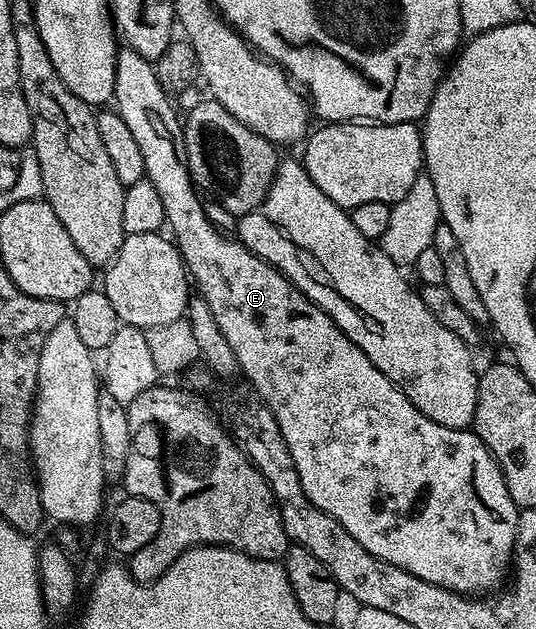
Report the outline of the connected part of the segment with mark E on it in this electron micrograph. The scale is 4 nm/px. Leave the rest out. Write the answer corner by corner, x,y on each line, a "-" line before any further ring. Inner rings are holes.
118,48
113,101
115,102
115,112
123,119
123,123
127,123
131,136
139,146
139,152
143,154
145,180
149,181
151,187
155,187
155,192
159,195
160,202
163,203
164,224
167,229
170,229
168,232
171,234
177,250
181,252
182,259
185,260
185,268
191,274
192,284
199,296
211,307
211,315
215,315
215,323
219,323
219,331
223,331
223,335
227,335
227,343
231,343
231,351
235,351
235,359
239,363
243,377
253,384
252,392
261,398
264,405
271,411
271,415
275,415
275,423
279,423
279,431
283,431
283,439
287,439
291,459
295,459
295,471
299,471
299,483
306,495
309,496
309,501
315,503
315,507
319,507
327,515
331,515
331,519
335,519
340,525
347,527
348,533
358,543
363,543
363,547
367,547
367,551
371,551
371,555
375,555
419,579
427,579
427,583
466,595
485,595
490,591
500,590
503,582
511,573
513,548
517,542
519,506
511,499
505,477
501,474
497,461
489,453
489,448
481,442
476,432
469,429
443,427
439,423
427,419
427,415
423,415
423,411
419,411
419,407
415,407
411,403
411,399
407,399
407,395
403,395
403,391
395,383
391,383
391,379
387,379
387,375
383,375
383,371
379,371
379,367
375,367
375,363
371,363
371,359
367,359
367,355
363,351
359,351
359,347
355,347
355,343
351,343
351,339
347,339
347,335
343,335
343,331
331,319
331,315
327,315
315,303
308,301
278,269
267,264
263,259
259,259
259,255
255,255
253,250
248,249
244,242
236,236
219,232
213,226
211,219
207,219
206,202
201,201
202,194
193,184
189,174
189,165
185,161
185,130
182,118
180,116
177,118
178,110
175,105
175,110
173,110
173,105
169,102
172,101
170,94
160,86
154,62
143,59
143,55
139,55
131,48

